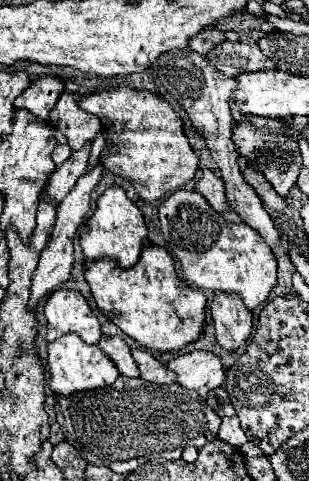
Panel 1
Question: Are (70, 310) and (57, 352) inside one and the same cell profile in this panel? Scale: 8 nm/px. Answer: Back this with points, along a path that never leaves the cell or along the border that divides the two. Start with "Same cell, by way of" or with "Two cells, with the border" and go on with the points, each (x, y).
Two cells, with the border (49, 343), (57, 340), (60, 336), (74, 333), (80, 336), (86, 344), (97, 344)

